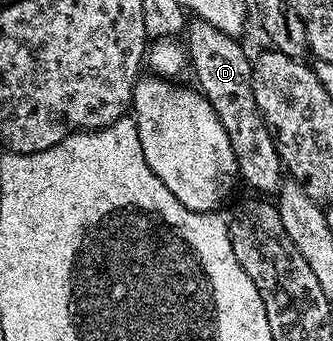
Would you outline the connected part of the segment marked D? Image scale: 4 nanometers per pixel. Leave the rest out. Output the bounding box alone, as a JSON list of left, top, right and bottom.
[185,19,285,195]

